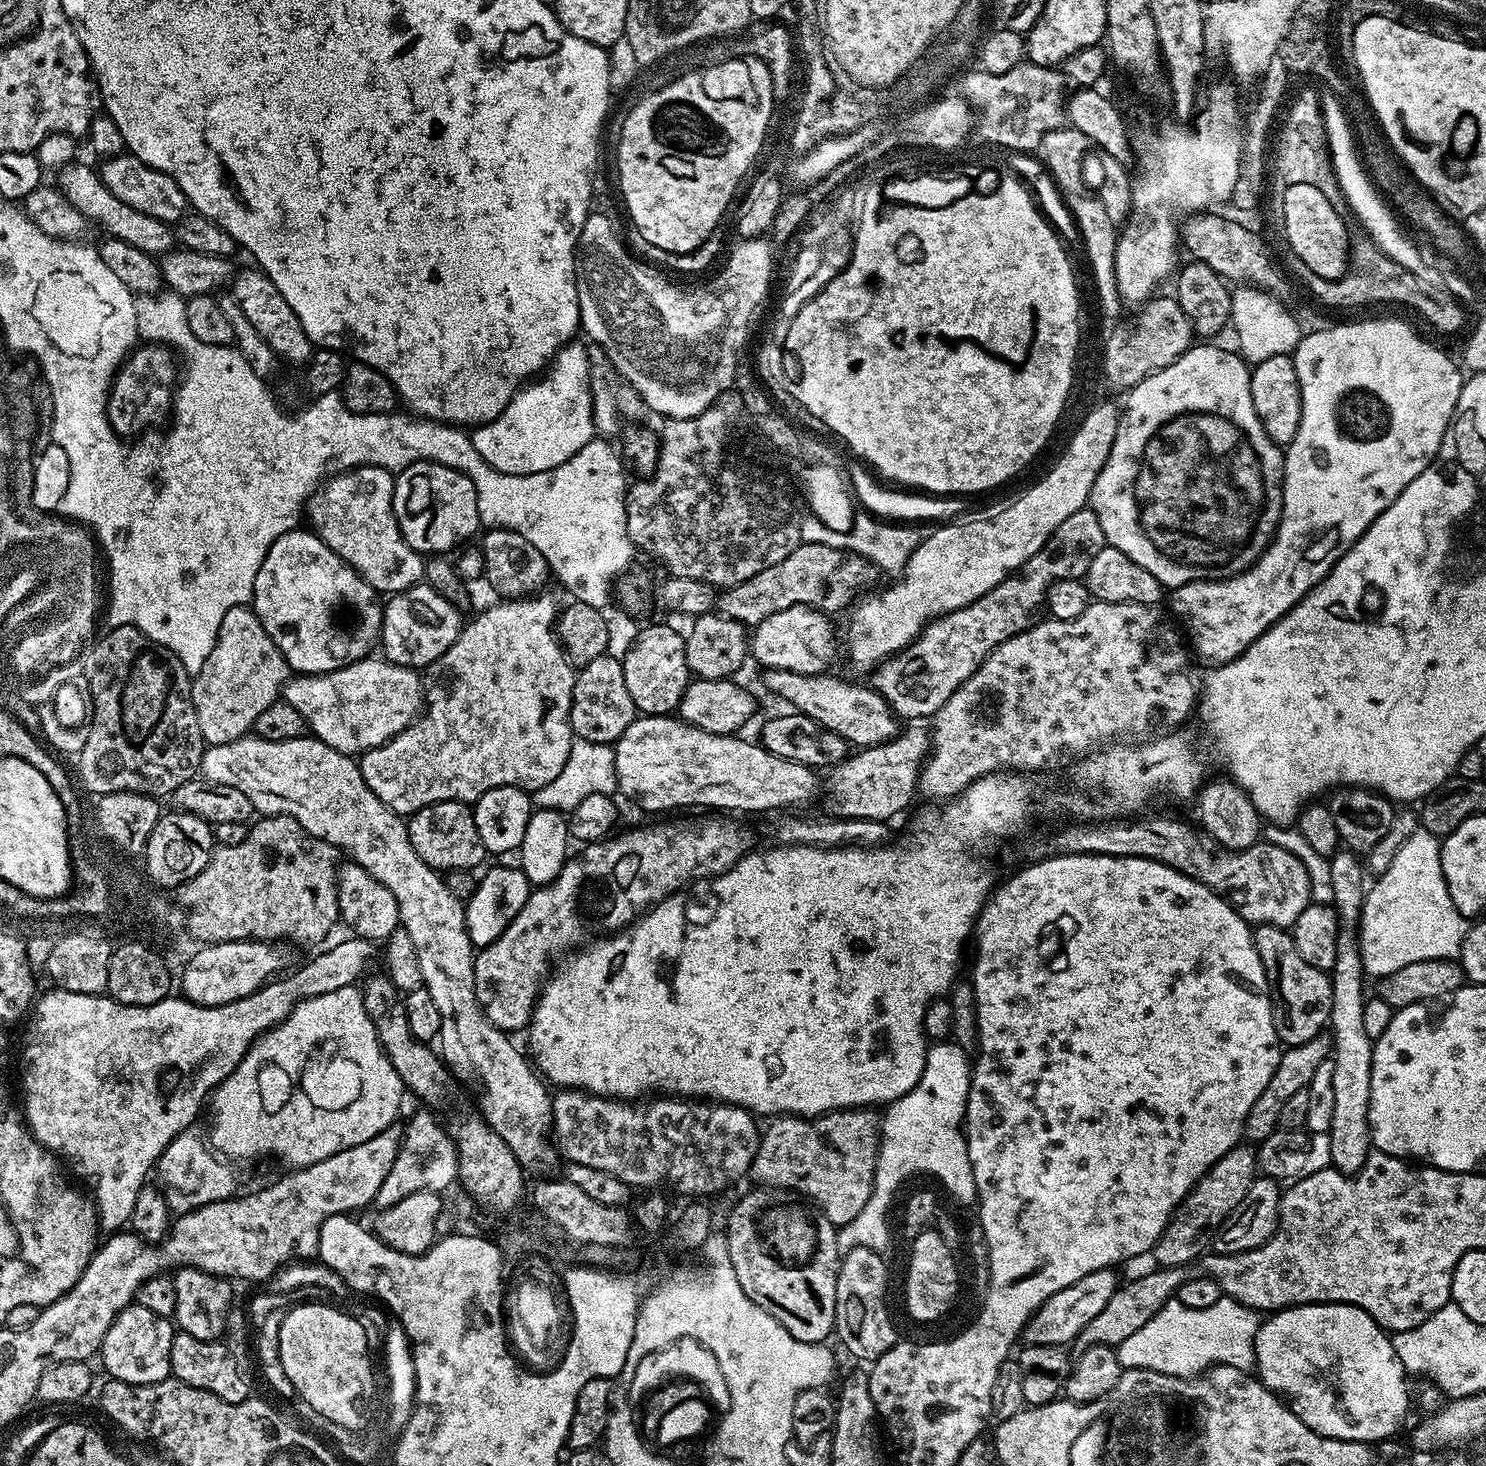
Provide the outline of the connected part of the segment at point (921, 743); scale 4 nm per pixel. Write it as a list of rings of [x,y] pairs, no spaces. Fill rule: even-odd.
[[[908,726],[908,729],[901,731],[895,738],[892,740],[886,741],[884,744],[879,744],[878,746],[874,746],[873,748],[862,748],[859,749],[855,754],[849,755],[847,760],[843,760],[841,764],[836,765],[835,768],[831,769],[827,773],[828,776],[828,793],[824,796],[824,808],[829,817],[839,818],[842,820],[882,820],[885,822],[891,821],[891,816],[896,816],[900,811],[903,810],[904,807],[907,806],[908,803],[912,800],[912,792],[917,791],[919,782],[920,782],[920,769],[925,760],[928,758],[928,753],[930,751],[930,736],[927,731],[924,732],[920,729],[920,726]]]

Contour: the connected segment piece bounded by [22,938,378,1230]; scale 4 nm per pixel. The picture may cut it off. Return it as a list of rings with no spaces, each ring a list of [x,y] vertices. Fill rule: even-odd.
[[[347,938],[341,944],[336,944],[333,948],[328,948],[325,952],[317,954],[313,960],[308,960],[301,966],[297,972],[289,974],[285,980],[281,978],[273,979],[271,982],[259,988],[254,994],[250,994],[241,1000],[235,1000],[222,1006],[202,1006],[193,1004],[187,998],[169,998],[159,1000],[156,1004],[150,1006],[134,1006],[133,1004],[120,1004],[117,1000],[112,999],[107,994],[91,996],[90,994],[78,994],[77,992],[68,992],[66,989],[56,986],[53,992],[48,992],[35,1001],[34,1007],[30,1012],[30,1021],[32,1025],[28,1028],[28,1045],[24,1048],[24,1088],[28,1091],[28,1097],[22,1100],[22,1111],[27,1123],[28,1129],[32,1131],[32,1136],[42,1147],[47,1148],[49,1152],[55,1152],[57,1157],[66,1159],[72,1163],[72,1168],[92,1187],[90,1196],[98,1205],[98,1220],[101,1225],[104,1224],[108,1230],[120,1230],[129,1223],[134,1202],[138,1198],[140,1189],[145,1187],[146,1180],[144,1175],[153,1171],[154,1165],[160,1159],[160,1155],[178,1134],[182,1134],[188,1128],[197,1123],[196,1115],[200,1112],[200,1107],[205,1107],[210,1093],[236,1069],[238,1062],[242,1062],[244,1055],[250,1050],[250,1046],[264,1033],[276,1027],[287,1018],[294,1010],[294,1006],[301,1000],[309,1000],[318,994],[328,994],[330,990],[340,990],[365,979],[368,967],[372,964],[372,955],[377,955],[378,948],[373,941],[361,940],[359,938]]]

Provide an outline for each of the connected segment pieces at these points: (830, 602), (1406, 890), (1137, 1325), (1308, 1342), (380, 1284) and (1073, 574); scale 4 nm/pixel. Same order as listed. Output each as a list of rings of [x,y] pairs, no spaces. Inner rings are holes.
[[[801,542],[793,552],[786,554],[786,558],[782,558],[782,562],[762,570],[762,574],[754,574],[754,578],[746,578],[746,582],[736,584],[733,588],[723,589],[718,596],[718,612],[745,626],[761,624],[770,618],[770,614],[778,614],[778,610],[790,610],[790,606],[795,604],[833,614],[839,608],[847,609],[861,593],[871,589],[875,585],[872,583],[876,575],[876,565],[864,556],[830,546]]]
[[[1417,830],[1402,842],[1390,870],[1371,881],[1360,910],[1358,939],[1365,973],[1379,978],[1410,966],[1410,962],[1456,960],[1470,924],[1450,898],[1442,874],[1441,841],[1434,834]]]
[[[1157,1267],[1155,1271],[1138,1277],[1133,1284],[1121,1283],[1120,1287],[1116,1289],[1114,1298],[1110,1298],[1110,1302],[1106,1302],[1104,1309],[1091,1322],[1086,1322],[1086,1326],[1074,1341],[1075,1347],[1078,1346],[1077,1349],[1083,1350],[1099,1344],[1115,1346],[1126,1342],[1126,1338],[1130,1338],[1130,1334],[1138,1334],[1138,1330],[1142,1330],[1142,1326],[1146,1326],[1146,1322],[1150,1322],[1150,1318],[1154,1318],[1154,1314],[1158,1314],[1158,1310],[1162,1310],[1165,1302],[1175,1297],[1177,1290],[1184,1285],[1184,1281],[1190,1275],[1187,1267]]]
[[[1297,1304],[1294,1308],[1282,1308],[1273,1312],[1261,1323],[1256,1332],[1256,1362],[1254,1372],[1258,1379],[1268,1387],[1271,1392],[1276,1393],[1280,1399],[1288,1405],[1289,1410],[1310,1428],[1326,1438],[1361,1440],[1362,1443],[1371,1445],[1377,1442],[1387,1441],[1395,1437],[1394,1434],[1400,1428],[1404,1415],[1408,1412],[1408,1383],[1409,1377],[1404,1371],[1402,1362],[1392,1345],[1392,1336],[1379,1328],[1361,1308],[1355,1308],[1353,1304]]]
[[[348,1214],[326,1218],[320,1227],[318,1260],[340,1277],[349,1289],[353,1288],[356,1292],[376,1291],[379,1303],[387,1309],[392,1304],[392,1268],[402,1268],[402,1260],[410,1259],[411,1255],[383,1244],[375,1232],[365,1225],[364,1228]]]
[[[1086,506],[1078,510],[1078,514],[1070,514],[1070,518],[1066,518],[1066,522],[1062,522],[1062,526],[1054,530],[1052,537],[1042,546],[1042,550],[1038,550],[1034,558],[1030,558],[1020,567],[1018,574],[1009,576],[1007,580],[994,586],[994,590],[970,602],[970,606],[962,606],[958,610],[947,612],[944,616],[936,617],[935,620],[929,620],[912,643],[876,665],[871,673],[871,676],[873,675],[871,683],[876,691],[882,694],[882,698],[886,698],[886,702],[892,705],[892,711],[897,717],[904,719],[905,716],[908,722],[920,722],[923,716],[935,717],[936,711],[947,702],[950,694],[954,694],[954,690],[958,690],[958,686],[962,686],[966,678],[976,673],[978,666],[982,666],[982,662],[990,655],[993,648],[1037,623],[1041,615],[1039,612],[1042,612],[1048,599],[1049,586],[1055,580],[1075,580],[1083,577],[1094,554],[1098,554],[1098,550],[1102,550],[1105,546],[1106,537],[1102,534],[1099,515],[1093,512],[1091,507]]]

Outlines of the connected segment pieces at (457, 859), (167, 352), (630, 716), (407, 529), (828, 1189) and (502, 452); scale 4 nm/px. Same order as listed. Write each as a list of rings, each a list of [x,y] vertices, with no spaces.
[[[443,800],[419,808],[407,817],[406,823],[414,854],[441,873],[447,874],[453,869],[476,870],[486,859],[482,838],[478,838],[478,828],[474,826],[471,807],[463,800]]]
[[[154,343],[137,347],[121,364],[108,391],[108,421],[121,438],[136,438],[169,419],[178,383],[178,360],[171,348]]]
[[[612,654],[594,658],[594,662],[583,665],[577,671],[574,682],[574,694],[570,706],[570,722],[575,739],[599,744],[615,745],[617,738],[636,720],[638,713],[630,690],[626,690],[624,665]]]
[[[419,460],[395,473],[392,513],[402,538],[421,554],[448,554],[459,540],[468,540],[482,525],[478,518],[478,498],[474,482],[450,466]]]
[[[846,1108],[811,1118],[785,1115],[775,1117],[769,1123],[772,1125],[763,1129],[760,1145],[754,1154],[751,1179],[756,1179],[755,1183],[765,1188],[796,1193],[797,1197],[815,1205],[834,1225],[843,1226],[854,1222],[854,1218],[862,1214],[862,1206],[866,1206],[874,1186],[876,1159],[880,1149],[881,1117],[872,1112],[875,1111],[868,1108]]]
[[[576,343],[565,344],[547,371],[536,378],[541,380],[525,383],[500,410],[498,418],[471,429],[474,450],[478,450],[494,470],[525,476],[557,468],[562,466],[562,462],[574,458],[574,454],[578,454],[578,450],[597,435],[592,415],[588,349],[584,344]]]

